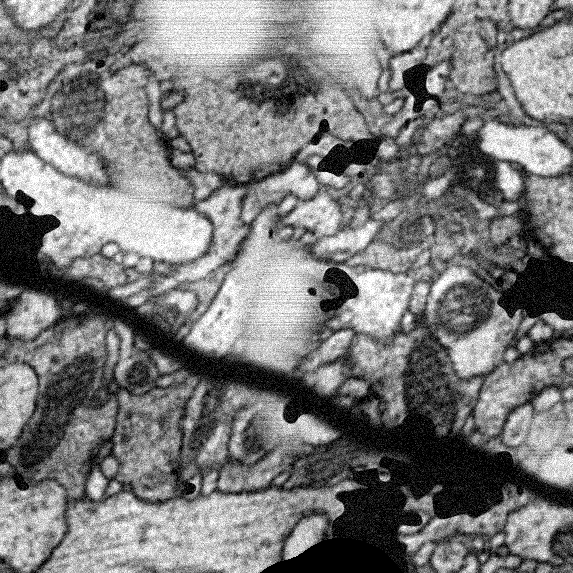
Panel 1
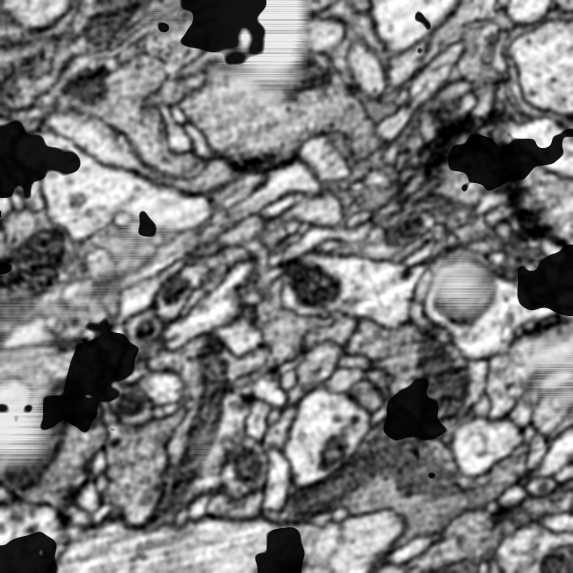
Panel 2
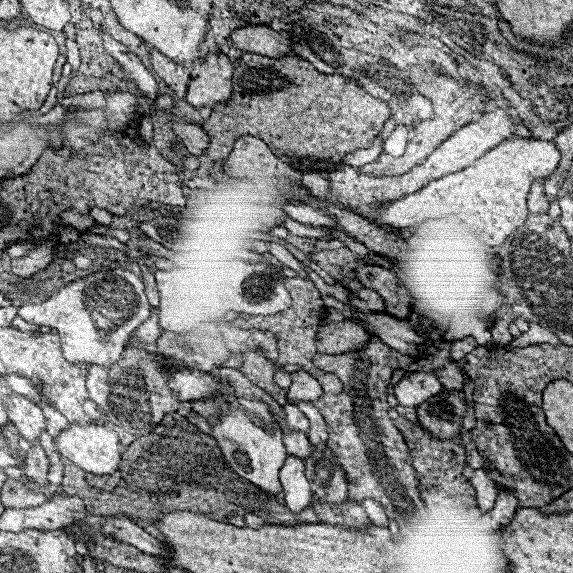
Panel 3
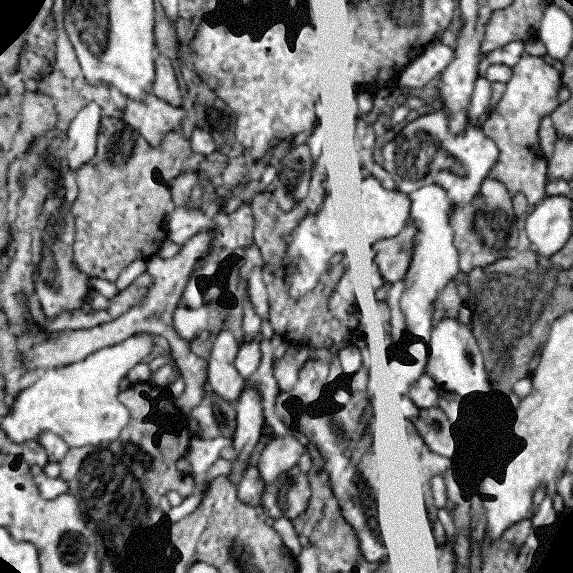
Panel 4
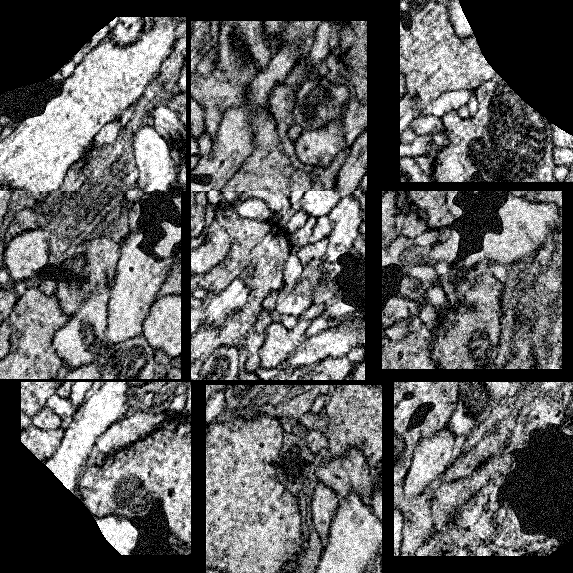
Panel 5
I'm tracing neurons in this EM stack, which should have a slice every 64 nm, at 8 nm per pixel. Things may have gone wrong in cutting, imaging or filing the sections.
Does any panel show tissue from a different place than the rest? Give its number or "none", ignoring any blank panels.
none

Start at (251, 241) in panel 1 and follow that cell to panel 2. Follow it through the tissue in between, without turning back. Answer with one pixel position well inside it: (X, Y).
(221, 308)

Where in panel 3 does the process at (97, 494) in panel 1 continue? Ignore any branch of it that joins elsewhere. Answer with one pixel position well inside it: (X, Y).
(485, 489)

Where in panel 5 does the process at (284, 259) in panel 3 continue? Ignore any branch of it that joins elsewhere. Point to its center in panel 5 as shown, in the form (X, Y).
(293, 269)

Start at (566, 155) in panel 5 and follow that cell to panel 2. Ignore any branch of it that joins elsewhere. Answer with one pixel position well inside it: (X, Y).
(4, 205)

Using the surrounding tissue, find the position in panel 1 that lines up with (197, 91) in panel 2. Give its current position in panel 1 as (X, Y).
(191, 107)

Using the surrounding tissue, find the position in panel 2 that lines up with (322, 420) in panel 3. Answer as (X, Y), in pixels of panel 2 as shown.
(250, 420)

